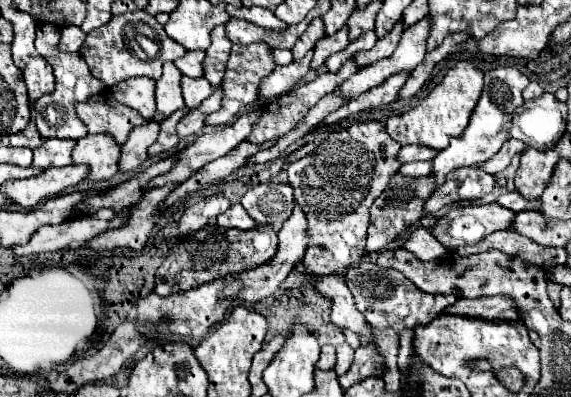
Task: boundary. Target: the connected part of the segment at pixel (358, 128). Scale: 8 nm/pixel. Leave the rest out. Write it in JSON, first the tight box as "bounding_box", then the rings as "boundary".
{"bounding_box":[287,121,401,275],"boundary":[[[365,121],[331,133],[315,151],[287,167],[295,201],[309,221],[307,235],[311,245],[303,257],[303,265],[309,271],[317,275],[343,273],[343,269],[367,255],[363,247],[369,227],[369,209],[387,187],[391,173],[401,167],[397,161],[399,147],[401,145],[389,137],[381,121]]]}

